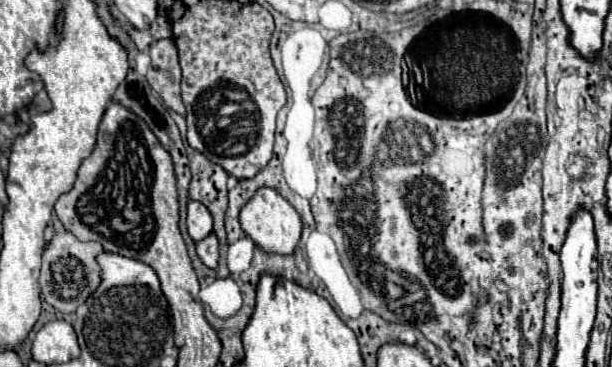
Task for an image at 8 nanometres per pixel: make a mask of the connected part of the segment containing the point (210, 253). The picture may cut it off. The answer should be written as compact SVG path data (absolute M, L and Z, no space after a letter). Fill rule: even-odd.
M211 232L209 236L205 236L205 240L197 242L197 254L203 260L205 266L209 268L217 268L217 258L219 258L219 244L217 244L217 236L215 232Z

